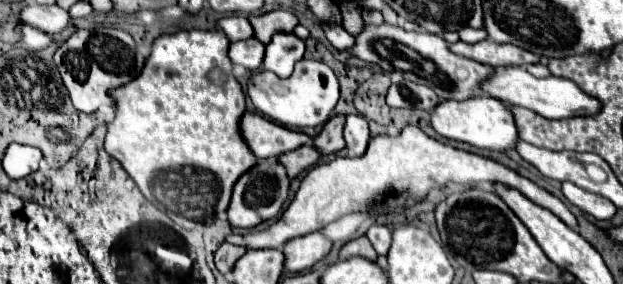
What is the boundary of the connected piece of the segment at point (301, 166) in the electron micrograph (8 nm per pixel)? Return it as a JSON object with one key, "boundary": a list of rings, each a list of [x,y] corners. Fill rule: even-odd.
{"boundary":[[[304,144],[304,146],[298,148],[298,150],[292,150],[292,152],[282,154],[278,160],[282,160],[282,166],[286,168],[288,176],[296,178],[296,176],[300,176],[306,168],[314,166],[314,164],[320,160],[320,154],[318,154],[318,150],[316,150],[312,144]]]}

